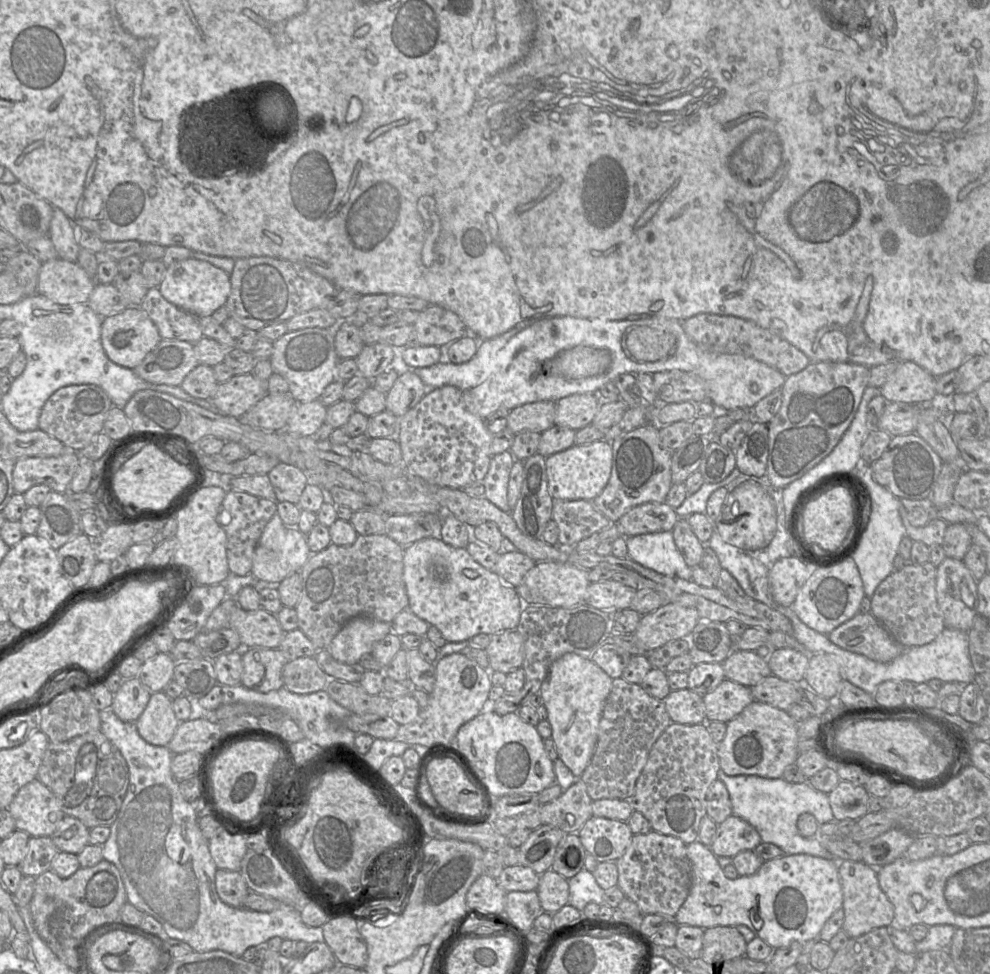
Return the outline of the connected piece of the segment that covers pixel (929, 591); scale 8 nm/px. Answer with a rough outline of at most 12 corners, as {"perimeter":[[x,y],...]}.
{"perimeter":[[930,561],[906,563],[870,613],[904,647],[946,628]]}

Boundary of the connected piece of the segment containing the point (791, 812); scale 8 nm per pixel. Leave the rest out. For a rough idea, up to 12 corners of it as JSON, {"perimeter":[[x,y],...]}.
{"perimeter":[[782,777],[718,779],[732,814],[785,855],[835,859],[798,817],[835,821],[828,794]]}

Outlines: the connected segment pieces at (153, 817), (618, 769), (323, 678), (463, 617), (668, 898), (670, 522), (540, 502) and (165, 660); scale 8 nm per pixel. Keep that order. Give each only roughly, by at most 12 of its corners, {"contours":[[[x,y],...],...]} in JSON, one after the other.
{"contours":[[[109,708],[129,783],[103,859],[196,952],[324,942],[298,909],[224,903],[173,753]],[[613,679],[580,776],[593,801],[630,800],[671,723],[663,700]],[[315,657],[288,661],[284,687],[297,694],[323,690],[330,680]],[[441,538],[403,547],[408,609],[447,642],[517,628],[516,588]],[[633,834],[617,886],[673,920],[691,886],[680,838]],[[648,502],[617,522],[625,537],[672,531],[674,508]],[[546,457],[524,461],[512,517],[542,539],[552,519]],[[158,652],[142,663],[138,678],[151,693],[173,679],[175,660]]]}

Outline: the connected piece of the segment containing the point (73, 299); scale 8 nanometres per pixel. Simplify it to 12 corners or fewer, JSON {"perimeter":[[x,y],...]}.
{"perimeter":[[77,262],[42,263],[37,293],[87,303],[95,284]]}

